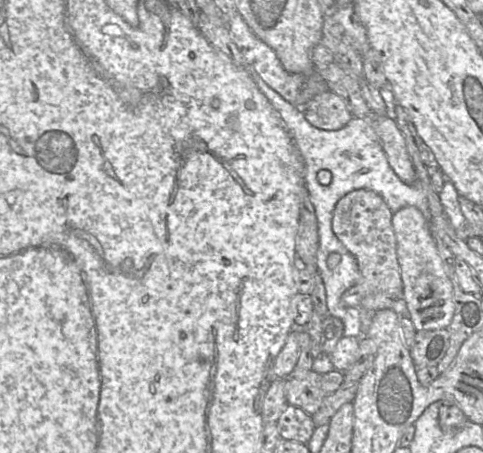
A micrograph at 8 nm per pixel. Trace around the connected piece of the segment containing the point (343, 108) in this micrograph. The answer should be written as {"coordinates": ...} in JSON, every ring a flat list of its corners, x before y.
{"coordinates":[[330,90,315,96,302,110,305,119,322,130,339,130,353,118,344,100]]}

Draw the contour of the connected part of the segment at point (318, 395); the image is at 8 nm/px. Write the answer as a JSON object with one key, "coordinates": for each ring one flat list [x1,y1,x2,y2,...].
{"coordinates":[[313,369,306,375,288,378,286,383,286,400,288,404,300,407,309,415,315,414,327,395,322,389,322,374]]}

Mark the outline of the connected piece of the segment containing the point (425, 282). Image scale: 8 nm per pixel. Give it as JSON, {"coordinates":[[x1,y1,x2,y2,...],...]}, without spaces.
{"coordinates":[[406,206,393,213,392,226,409,318,417,331,447,329,454,314,453,285,444,269,429,223,418,208]]}

